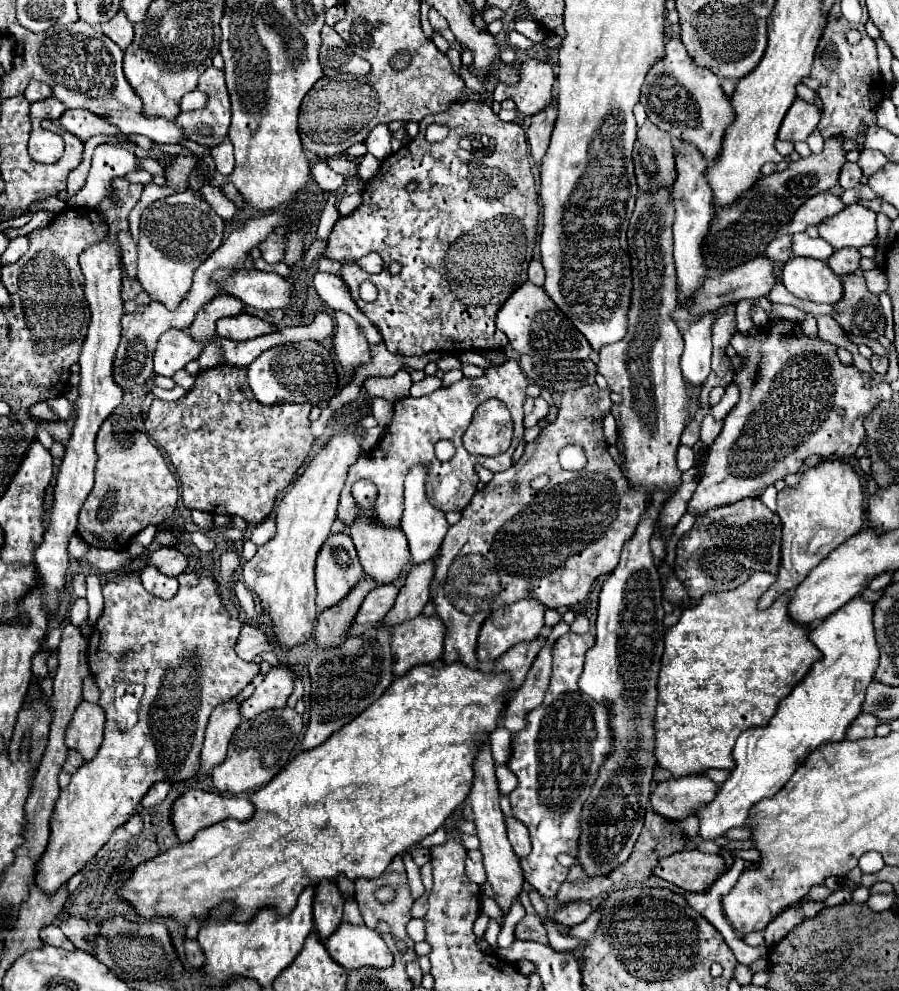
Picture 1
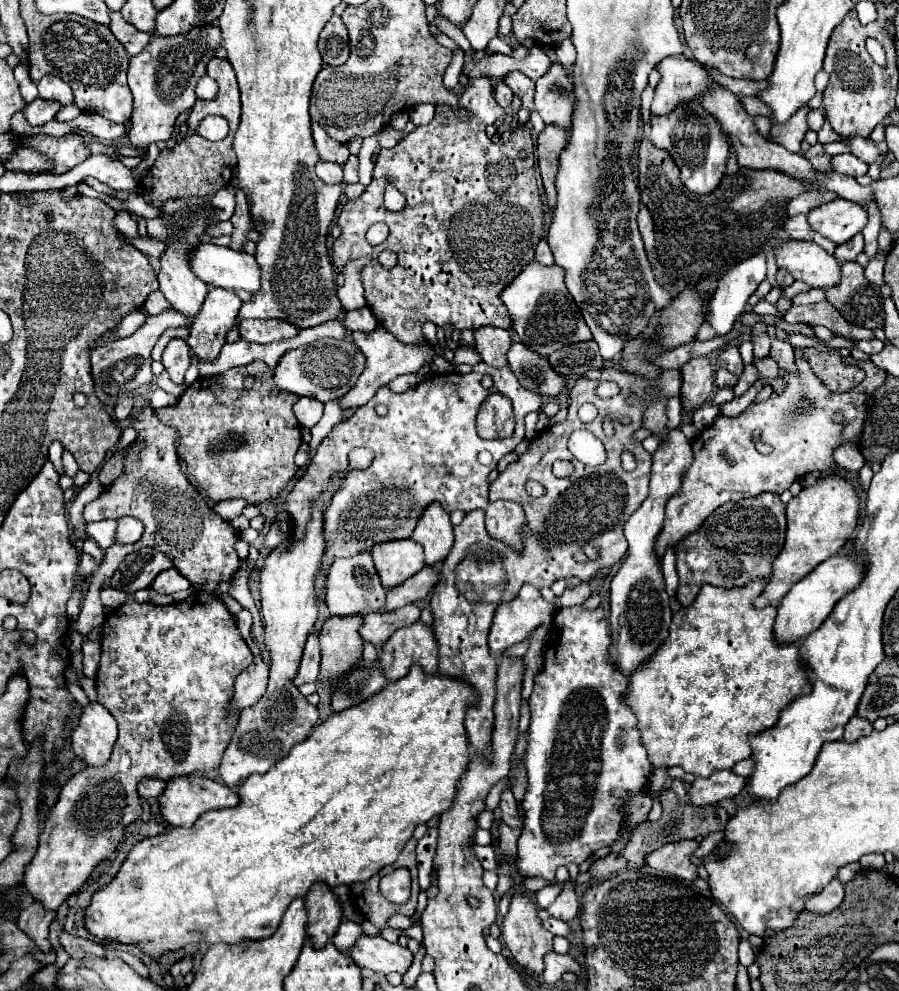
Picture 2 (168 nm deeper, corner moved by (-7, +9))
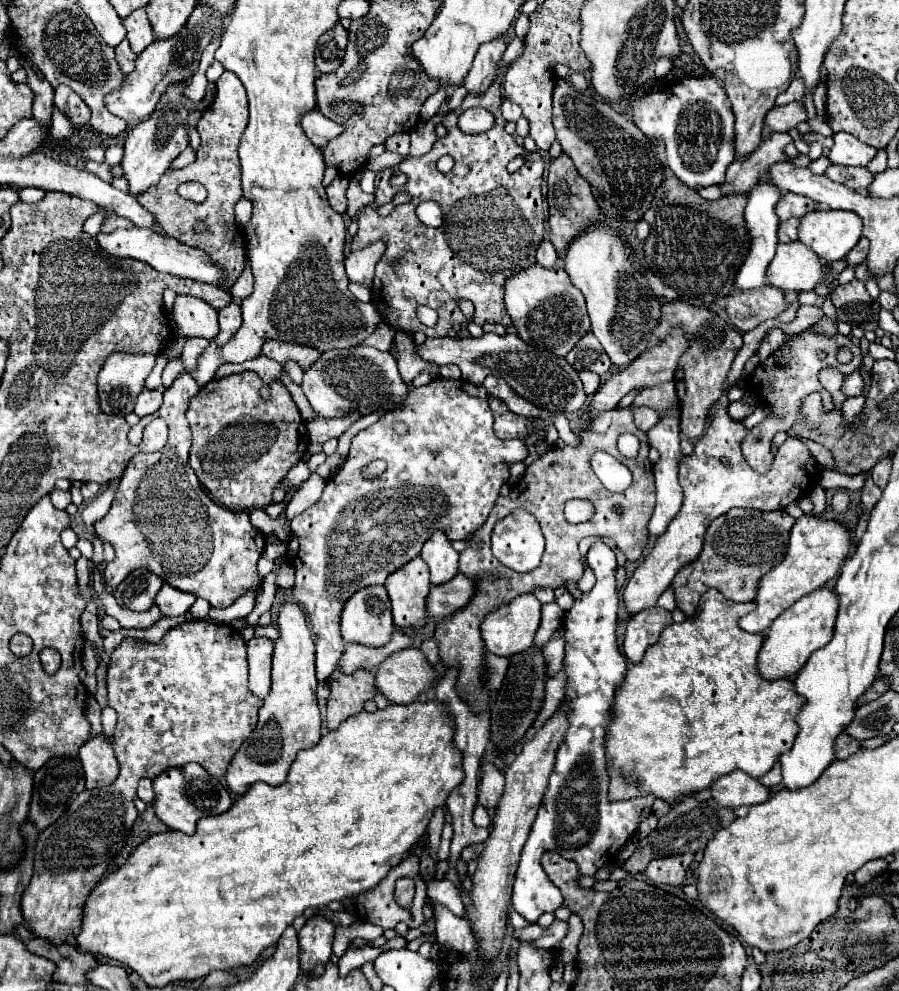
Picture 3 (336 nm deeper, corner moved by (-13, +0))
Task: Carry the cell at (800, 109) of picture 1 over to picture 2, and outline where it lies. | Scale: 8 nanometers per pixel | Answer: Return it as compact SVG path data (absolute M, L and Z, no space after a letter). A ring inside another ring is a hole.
M808 105L800 107L784 125L776 125L770 129L770 141L784 145L788 151L798 153L800 143L808 131L808 113L812 109Z

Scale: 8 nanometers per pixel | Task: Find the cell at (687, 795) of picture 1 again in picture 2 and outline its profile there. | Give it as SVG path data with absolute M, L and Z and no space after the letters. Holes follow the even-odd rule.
M714 771L710 777L696 777L690 791L688 799L692 805L710 805L718 803L728 797L736 797L746 785L744 777L738 777L732 771Z

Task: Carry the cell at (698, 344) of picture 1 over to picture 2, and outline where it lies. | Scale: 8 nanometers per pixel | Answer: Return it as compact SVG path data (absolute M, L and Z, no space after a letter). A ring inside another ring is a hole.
M764 253L750 257L730 269L718 283L718 289L710 301L710 311L706 313L706 323L716 331L716 335L726 335L744 307L748 297L756 291L756 287L766 279L766 263Z

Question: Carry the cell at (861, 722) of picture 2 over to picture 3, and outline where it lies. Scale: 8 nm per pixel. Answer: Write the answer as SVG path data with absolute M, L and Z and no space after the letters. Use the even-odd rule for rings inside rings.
M840 734L840 736L836 738L834 746L836 746L834 754L836 754L836 758L840 758L840 760L844 760L844 758L848 758L848 756L852 756L854 752L860 750L860 742L854 740L854 738L850 738L848 734Z

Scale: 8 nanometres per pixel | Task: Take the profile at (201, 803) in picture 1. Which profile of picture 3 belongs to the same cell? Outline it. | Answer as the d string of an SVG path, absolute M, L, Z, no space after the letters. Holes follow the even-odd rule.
M184 764L158 774L154 780L154 812L172 830L194 834L196 822L206 816L216 816L232 806L232 798L224 786L210 786L210 774L200 764Z

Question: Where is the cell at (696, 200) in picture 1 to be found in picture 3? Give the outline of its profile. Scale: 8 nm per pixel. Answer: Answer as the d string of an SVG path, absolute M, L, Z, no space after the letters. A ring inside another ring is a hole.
M684 74L678 82L670 82L662 90L634 98L634 102L630 102L630 116L646 136L664 138L668 166L674 172L674 176L680 182L684 182L688 188L700 190L722 182L728 164L734 160L734 114L724 102L726 102L726 92L720 86L720 82L716 82L716 78L710 76L696 78Z

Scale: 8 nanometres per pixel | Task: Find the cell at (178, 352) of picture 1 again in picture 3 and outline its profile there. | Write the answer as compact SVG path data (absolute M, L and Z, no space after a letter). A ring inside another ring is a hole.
M182 376L164 390L162 408L132 426L128 438L136 444L142 440L142 430L148 422L164 418L170 430L168 442L162 450L134 456L128 462L112 508L94 524L94 532L116 550L116 558L104 568L104 582L108 588L116 588L132 570L146 568L158 574L166 584L208 600L214 608L228 608L248 590L252 590L256 598L260 596L262 578L256 564L266 544L264 534L250 524L250 514L218 506L202 490L188 464L192 432L184 414L190 398L198 390L200 386L196 380Z

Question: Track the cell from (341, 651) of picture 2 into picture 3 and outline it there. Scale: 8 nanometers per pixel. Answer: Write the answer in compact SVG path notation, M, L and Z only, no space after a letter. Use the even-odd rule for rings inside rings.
M334 670L328 680L330 698L328 698L328 712L326 724L328 730L336 730L342 720L358 714L364 710L364 702L374 698L374 674L370 670L358 670L350 676Z

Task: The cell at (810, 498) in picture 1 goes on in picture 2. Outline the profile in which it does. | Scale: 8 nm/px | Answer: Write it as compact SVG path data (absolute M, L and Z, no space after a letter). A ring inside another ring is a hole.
M826 475L816 481L816 485L802 489L796 497L790 499L786 505L788 515L788 531L786 531L786 543L780 555L774 561L774 573L762 591L762 595L754 601L758 609L766 605L776 605L784 599L784 595L792 589L794 583L798 583L802 577L806 577L816 565L820 565L824 559L836 555L850 535L854 533L858 525L860 515L860 499L856 489L840 475Z

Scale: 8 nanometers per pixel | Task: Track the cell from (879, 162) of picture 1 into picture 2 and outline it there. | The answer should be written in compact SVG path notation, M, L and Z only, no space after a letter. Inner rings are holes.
M844 137L846 143L850 143L852 147L852 153L856 157L860 157L862 161L866 163L874 163L878 159L878 149L876 145L872 143L872 139L866 139L866 137Z

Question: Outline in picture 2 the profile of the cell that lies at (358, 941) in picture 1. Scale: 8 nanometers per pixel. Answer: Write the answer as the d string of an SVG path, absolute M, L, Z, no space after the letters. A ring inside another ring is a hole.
M362 933L358 941L352 945L350 957L356 961L358 967L366 967L382 975L388 975L392 971L406 973L414 959L406 947L390 943L382 935L366 935L366 933Z

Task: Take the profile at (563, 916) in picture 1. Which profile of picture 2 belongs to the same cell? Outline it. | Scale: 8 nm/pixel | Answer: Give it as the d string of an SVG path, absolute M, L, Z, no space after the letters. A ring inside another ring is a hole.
M566 883L566 887L558 895L558 899L548 907L548 913L562 921L572 921L578 915L578 911L580 911L580 901L574 893L574 885Z

